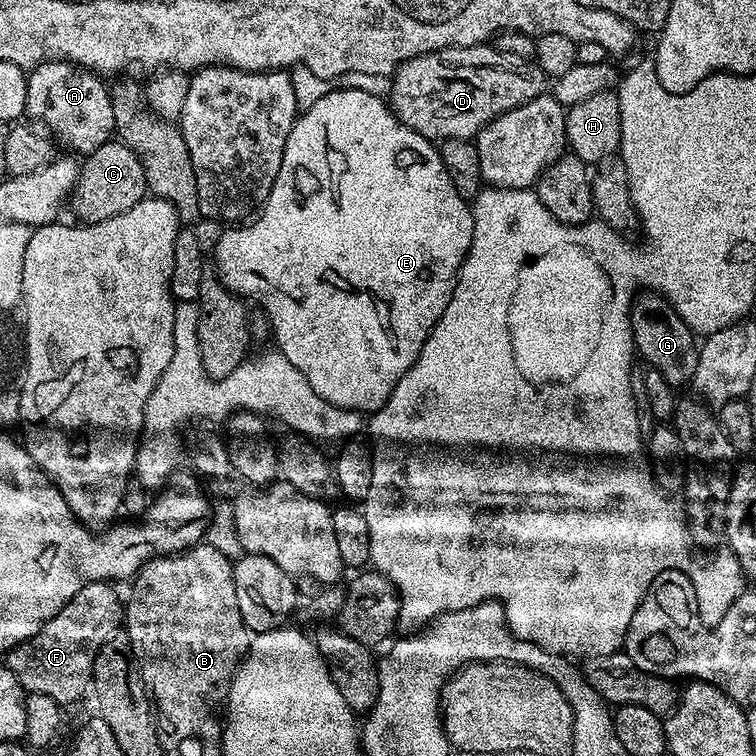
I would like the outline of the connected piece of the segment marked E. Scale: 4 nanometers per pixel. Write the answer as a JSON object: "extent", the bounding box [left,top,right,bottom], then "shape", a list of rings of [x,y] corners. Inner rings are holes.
{"extent":[216,88,474,414],"shape":[[[339,88],[330,94],[326,94],[326,98],[318,98],[318,102],[314,102],[314,106],[303,109],[297,115],[296,124],[290,130],[290,138],[286,138],[286,150],[282,154],[282,166],[278,170],[278,178],[274,178],[274,186],[264,200],[259,212],[260,217],[249,228],[242,228],[244,226],[228,226],[224,228],[225,232],[221,234],[220,241],[216,244],[217,275],[224,278],[227,277],[226,274],[240,274],[252,281],[252,296],[264,307],[264,312],[268,315],[269,322],[272,323],[272,332],[276,335],[275,347],[304,375],[306,382],[310,382],[310,386],[314,386],[314,391],[317,394],[322,394],[322,398],[326,398],[326,402],[330,402],[339,408],[345,408],[351,412],[359,412],[361,414],[373,414],[383,407],[402,376],[414,366],[414,362],[418,358],[418,354],[422,350],[430,330],[438,322],[438,318],[442,318],[442,310],[446,310],[446,306],[454,294],[454,286],[460,276],[460,267],[464,265],[464,259],[468,256],[470,242],[474,234],[474,218],[472,217],[469,201],[462,199],[458,194],[458,190],[454,190],[454,182],[450,182],[450,174],[446,174],[446,166],[442,162],[437,145],[433,141],[428,140],[414,130],[410,130],[410,126],[403,124],[381,97],[374,94],[366,94],[366,90]]]}

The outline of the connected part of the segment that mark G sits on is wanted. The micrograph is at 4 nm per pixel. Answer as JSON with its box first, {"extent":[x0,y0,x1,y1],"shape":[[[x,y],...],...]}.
{"extent":[630,290,700,386],"shape":[[[651,290],[641,291],[632,302],[630,322],[635,351],[651,371],[662,374],[662,378],[666,378],[666,382],[673,386],[687,385],[692,381],[700,353],[698,340],[665,296]]]}

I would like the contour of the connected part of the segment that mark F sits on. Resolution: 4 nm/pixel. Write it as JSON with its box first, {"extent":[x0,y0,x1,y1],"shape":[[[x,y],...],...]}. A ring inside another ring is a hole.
{"extent":[7,580,126,706],"shape":[[[102,580],[82,586],[38,634],[7,652],[8,668],[25,693],[46,694],[46,698],[54,698],[54,702],[68,706],[82,699],[84,691],[92,688],[94,658],[98,658],[98,650],[102,650],[124,624],[126,604],[112,588],[115,587],[111,583]]]}

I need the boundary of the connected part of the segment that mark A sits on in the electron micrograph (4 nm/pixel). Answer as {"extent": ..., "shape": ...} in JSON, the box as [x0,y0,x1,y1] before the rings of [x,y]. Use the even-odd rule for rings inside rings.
{"extent":[26,60,116,154],"shape":[[[45,60],[31,69],[27,78],[26,113],[29,117],[37,116],[49,128],[51,139],[59,147],[61,144],[72,152],[87,154],[113,139],[116,123],[112,93],[97,73],[67,60]]]}

